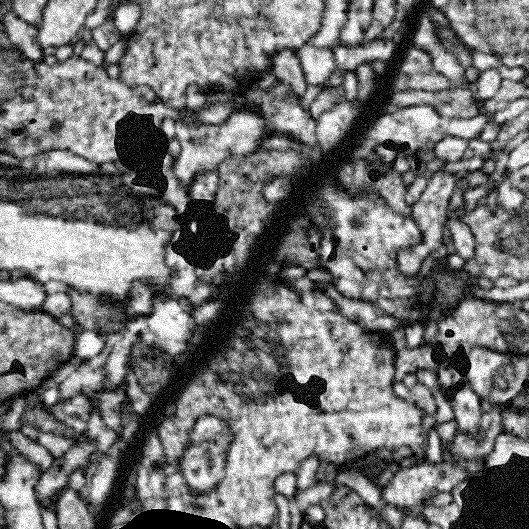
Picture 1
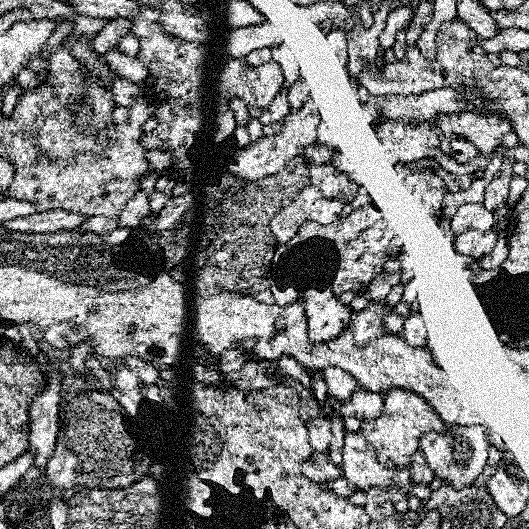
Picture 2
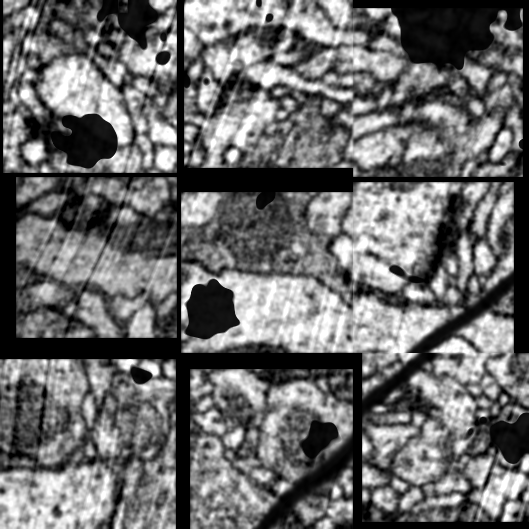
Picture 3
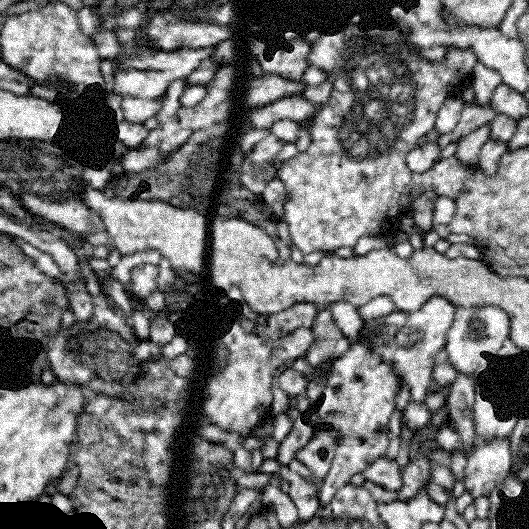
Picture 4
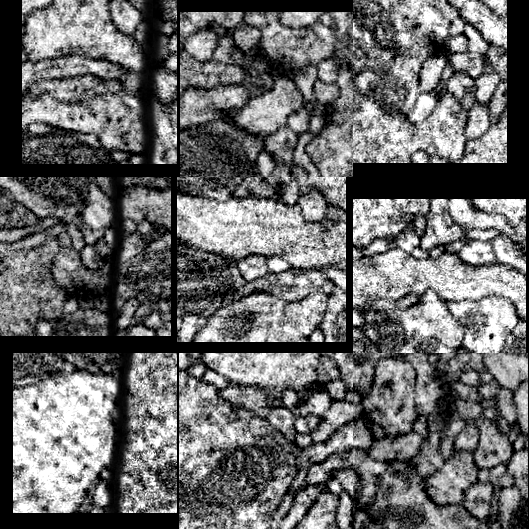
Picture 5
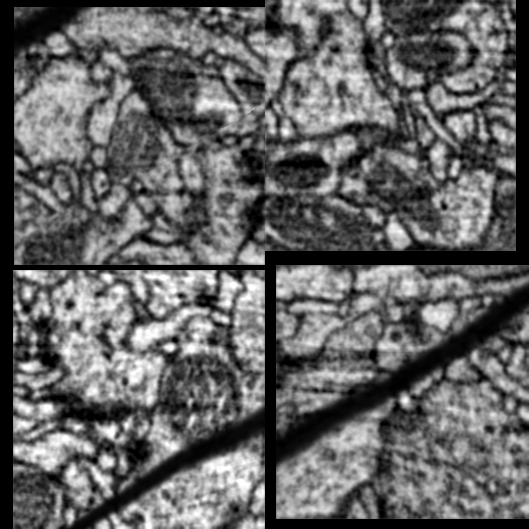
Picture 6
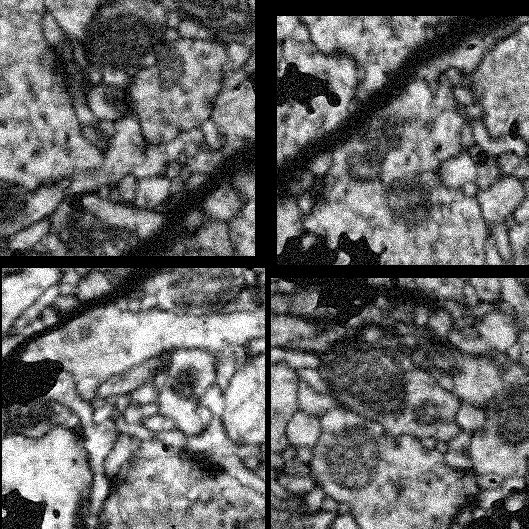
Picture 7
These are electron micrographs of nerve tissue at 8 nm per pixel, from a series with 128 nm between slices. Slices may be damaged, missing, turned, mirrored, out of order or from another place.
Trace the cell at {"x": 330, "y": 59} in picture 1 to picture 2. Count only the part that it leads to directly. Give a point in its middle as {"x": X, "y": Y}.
{"x": 286, "y": 54}

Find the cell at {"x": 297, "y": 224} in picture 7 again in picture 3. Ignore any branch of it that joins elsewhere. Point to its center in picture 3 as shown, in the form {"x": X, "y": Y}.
{"x": 343, "y": 248}

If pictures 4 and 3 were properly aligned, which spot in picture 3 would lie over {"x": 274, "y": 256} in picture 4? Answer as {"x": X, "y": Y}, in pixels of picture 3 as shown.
{"x": 343, "y": 307}

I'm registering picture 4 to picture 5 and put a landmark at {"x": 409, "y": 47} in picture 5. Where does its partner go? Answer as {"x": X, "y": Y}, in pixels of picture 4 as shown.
{"x": 429, "y": 87}

